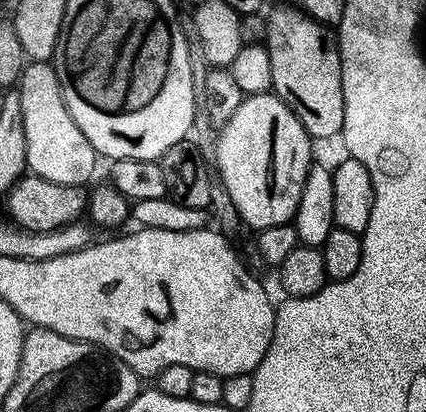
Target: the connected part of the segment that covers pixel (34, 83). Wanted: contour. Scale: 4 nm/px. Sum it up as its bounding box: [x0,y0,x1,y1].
[16,61,96,186]

